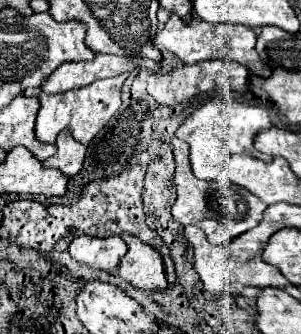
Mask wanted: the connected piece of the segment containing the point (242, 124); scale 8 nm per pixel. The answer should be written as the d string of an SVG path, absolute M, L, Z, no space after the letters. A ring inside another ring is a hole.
M211 99L205 101L197 111L193 111L185 123L177 129L177 137L189 143L191 147L191 171L197 179L205 179L211 185L217 185L221 191L224 187L220 183L231 183L229 181L229 157L231 155L243 154L253 155L265 163L271 163L271 157L259 153L255 149L255 135L263 129L271 127L269 114L261 106L253 106L239 101L221 101ZM236 153L236 154L233 154ZM226 161L226 162L225 162ZM222 167L222 168L221 168Z

